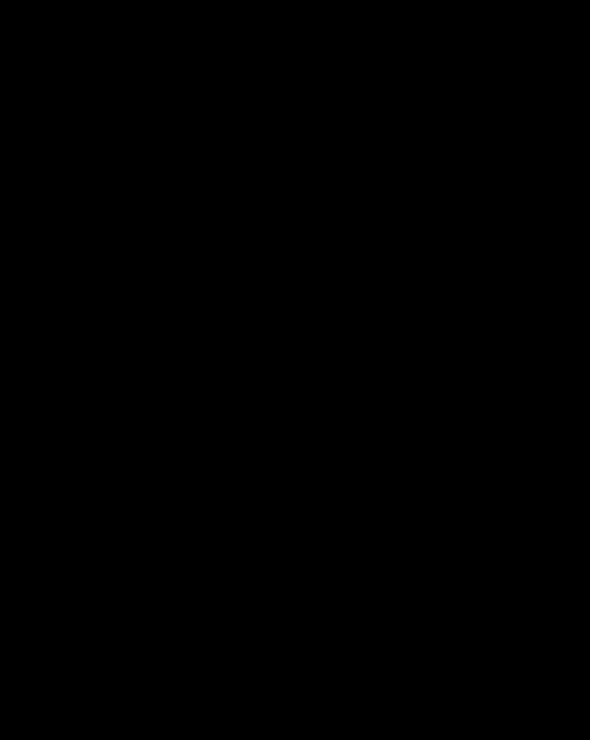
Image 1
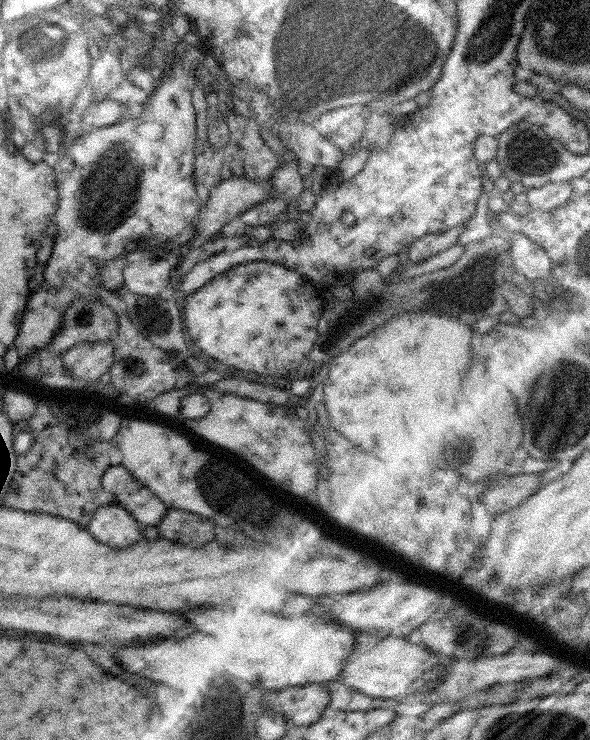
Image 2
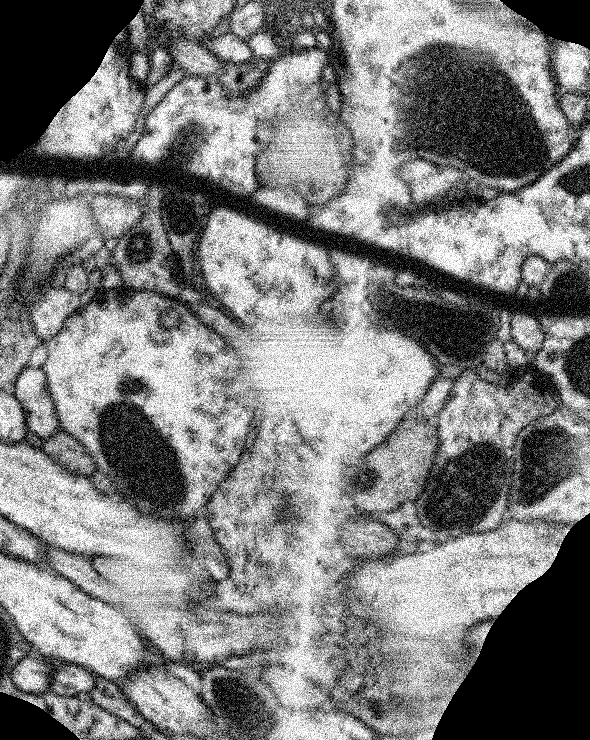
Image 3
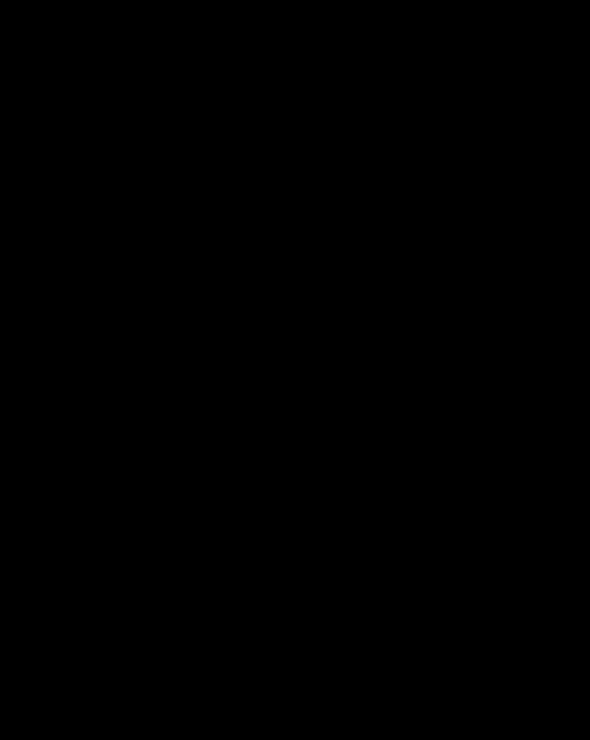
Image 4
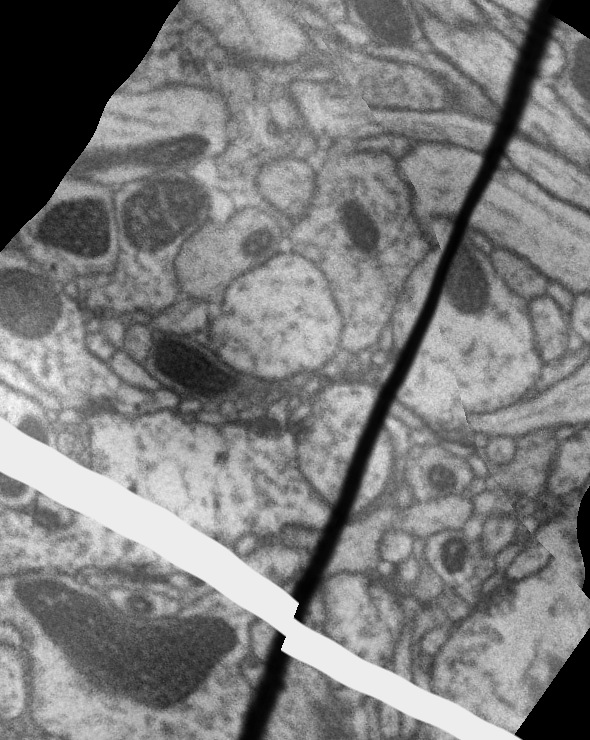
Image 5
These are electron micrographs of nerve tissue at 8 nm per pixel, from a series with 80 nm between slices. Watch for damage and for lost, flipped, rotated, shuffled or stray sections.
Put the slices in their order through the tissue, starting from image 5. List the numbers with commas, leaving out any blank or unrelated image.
5, 3, 2

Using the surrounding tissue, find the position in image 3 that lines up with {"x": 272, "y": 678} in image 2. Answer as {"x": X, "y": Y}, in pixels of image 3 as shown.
{"x": 45, "y": 637}

